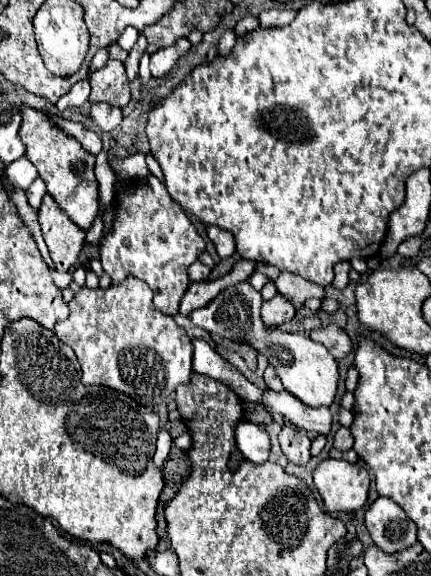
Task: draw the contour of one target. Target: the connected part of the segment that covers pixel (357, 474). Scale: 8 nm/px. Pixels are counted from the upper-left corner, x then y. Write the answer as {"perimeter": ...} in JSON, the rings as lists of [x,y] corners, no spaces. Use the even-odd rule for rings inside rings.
{"perimeter":[[[328,457],[314,469],[314,485],[328,511],[356,511],[368,499],[370,475],[358,463]]]}

